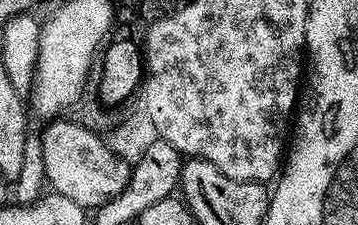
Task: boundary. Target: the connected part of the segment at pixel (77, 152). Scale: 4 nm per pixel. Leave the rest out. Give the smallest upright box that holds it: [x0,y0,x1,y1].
[39,119,131,209]

